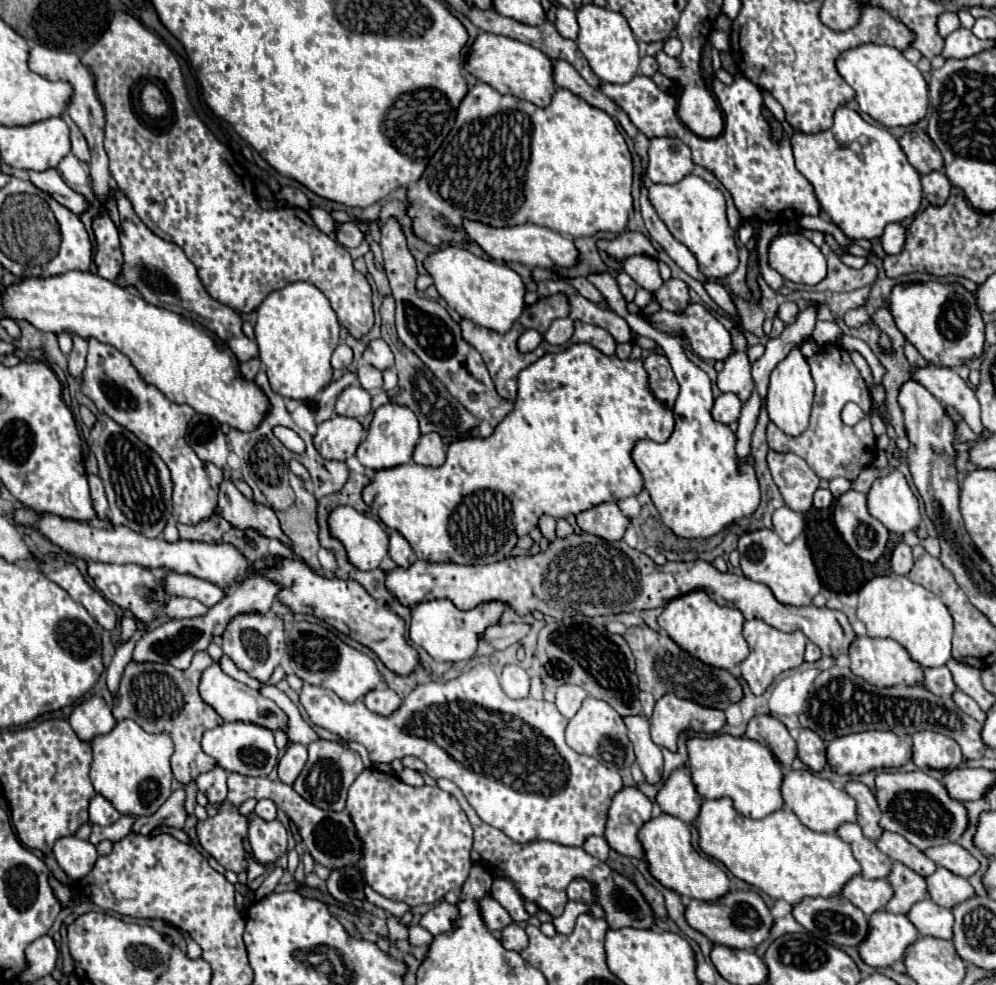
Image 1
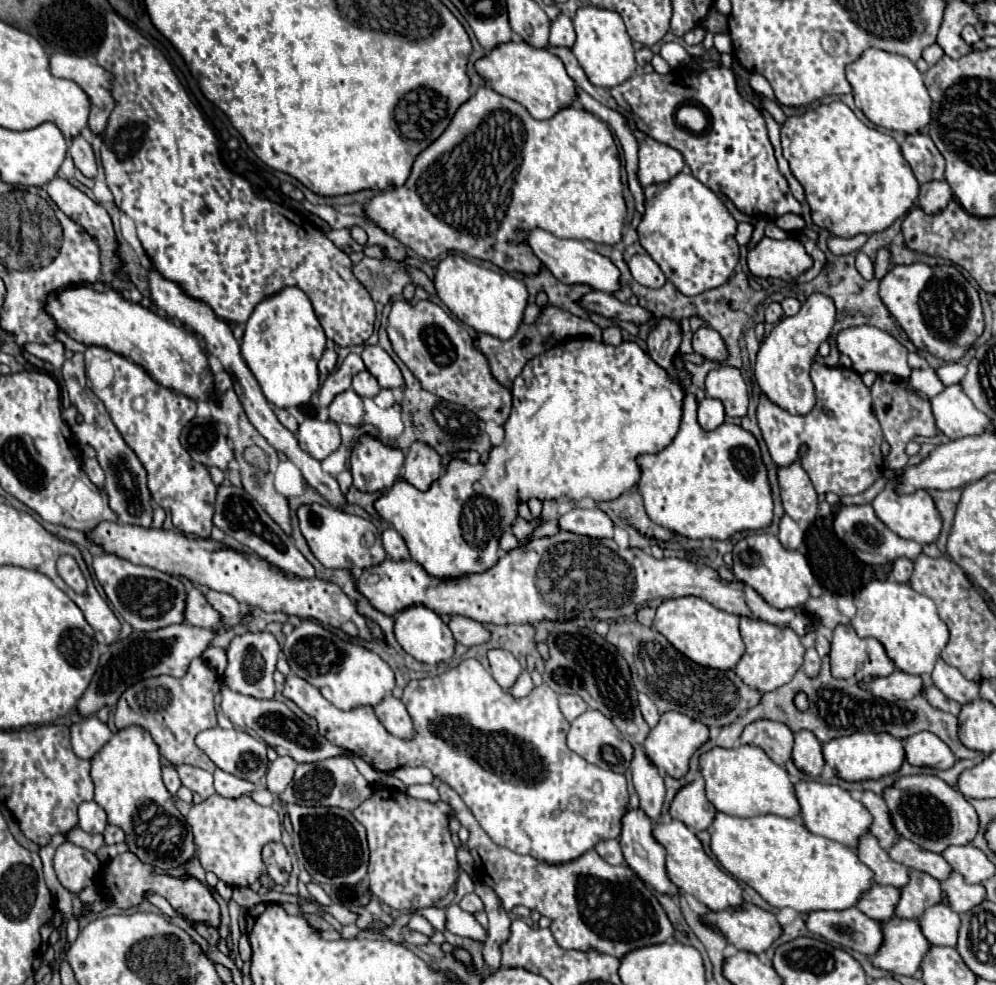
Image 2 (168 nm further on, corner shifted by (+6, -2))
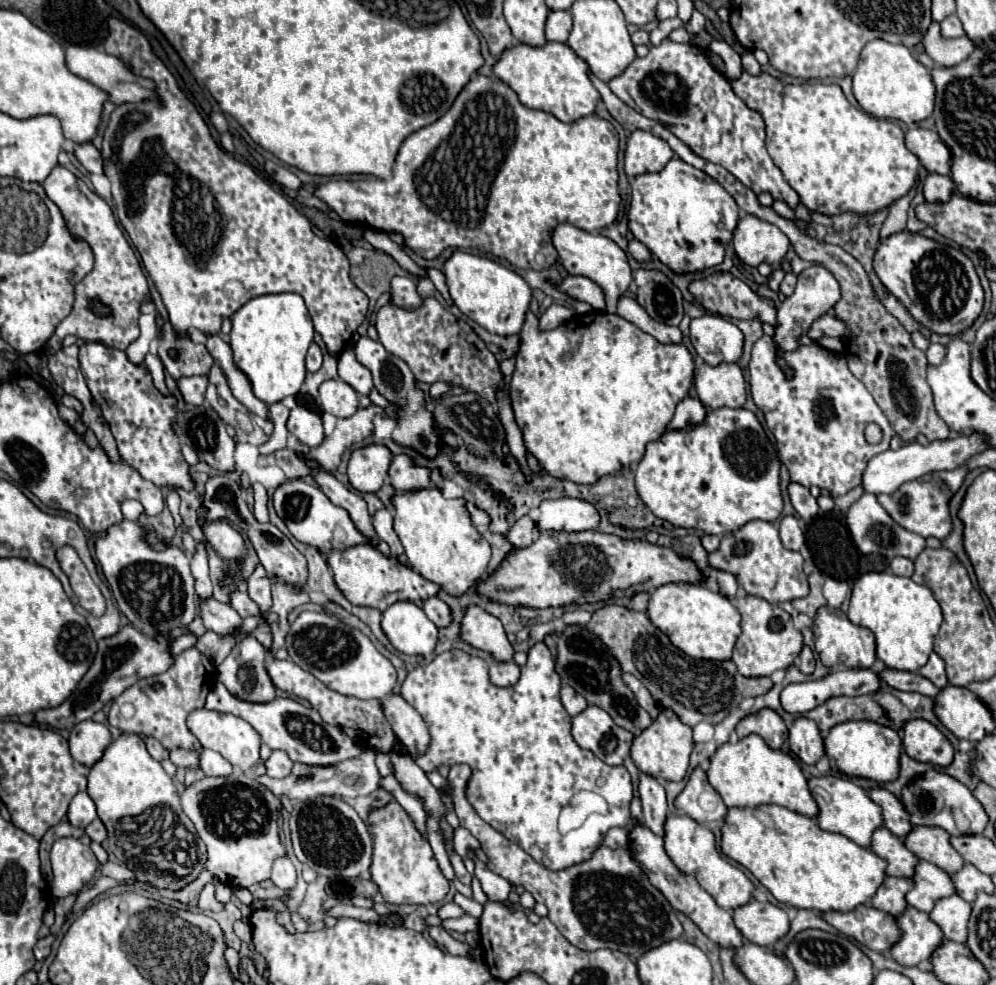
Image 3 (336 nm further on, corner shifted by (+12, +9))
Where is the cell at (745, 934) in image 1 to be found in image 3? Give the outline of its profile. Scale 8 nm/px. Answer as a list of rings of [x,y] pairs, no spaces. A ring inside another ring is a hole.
[[[758,900],[734,910],[734,922],[742,936],[758,946],[772,946],[790,930],[790,918],[780,906]]]

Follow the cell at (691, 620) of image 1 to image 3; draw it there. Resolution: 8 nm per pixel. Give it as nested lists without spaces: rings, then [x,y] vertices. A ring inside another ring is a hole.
[[[664,584],[656,588],[650,596],[648,618],[658,630],[666,632],[676,648],[700,660],[728,660],[742,632],[738,608],[702,584]]]

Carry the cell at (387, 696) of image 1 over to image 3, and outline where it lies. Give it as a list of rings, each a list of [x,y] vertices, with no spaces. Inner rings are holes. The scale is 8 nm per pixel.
[[[398,694],[384,698],[382,710],[394,734],[398,736],[398,742],[410,752],[410,756],[422,756],[430,746],[430,734],[422,716]]]

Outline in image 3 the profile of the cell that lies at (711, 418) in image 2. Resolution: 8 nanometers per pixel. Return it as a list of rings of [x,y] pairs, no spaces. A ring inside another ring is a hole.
[[[686,396],[686,398],[678,404],[676,414],[674,414],[674,418],[670,420],[670,424],[668,424],[668,430],[682,430],[682,428],[686,428],[686,426],[700,424],[704,418],[706,418],[704,404],[702,404],[698,398]]]

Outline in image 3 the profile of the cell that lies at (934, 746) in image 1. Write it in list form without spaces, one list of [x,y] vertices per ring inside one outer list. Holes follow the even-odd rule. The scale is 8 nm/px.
[[[910,720],[904,726],[904,752],[934,766],[948,766],[954,760],[954,748],[950,740],[928,720]]]

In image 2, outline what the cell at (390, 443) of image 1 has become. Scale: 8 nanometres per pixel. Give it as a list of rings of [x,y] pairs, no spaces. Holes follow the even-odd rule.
[[[370,433],[358,437],[358,443],[350,455],[354,487],[360,491],[384,491],[388,489],[402,471],[404,451],[398,447],[384,445]]]

